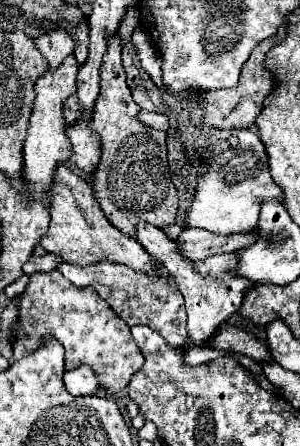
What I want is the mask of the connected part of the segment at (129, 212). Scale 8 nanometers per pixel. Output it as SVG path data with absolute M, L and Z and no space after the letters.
M114 34L108 40L108 50L102 56L100 66L100 94L92 116L92 130L100 134L102 158L94 170L92 190L104 210L106 218L124 234L134 236L138 222L150 222L158 228L176 222L178 192L170 180L166 160L166 132L150 130L136 120L140 108L130 96L126 74L120 60L120 36Z

